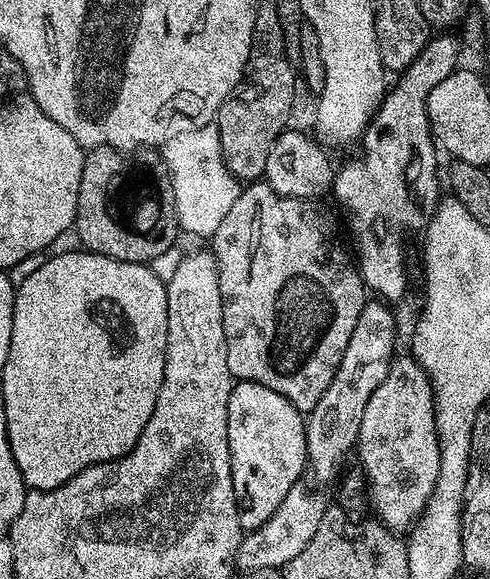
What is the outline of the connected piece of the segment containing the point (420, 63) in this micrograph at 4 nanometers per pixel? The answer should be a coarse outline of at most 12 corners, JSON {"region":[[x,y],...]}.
{"region":[[443,31],[398,74],[333,194],[363,284],[407,289],[407,233],[441,201],[427,96],[460,64]]}

